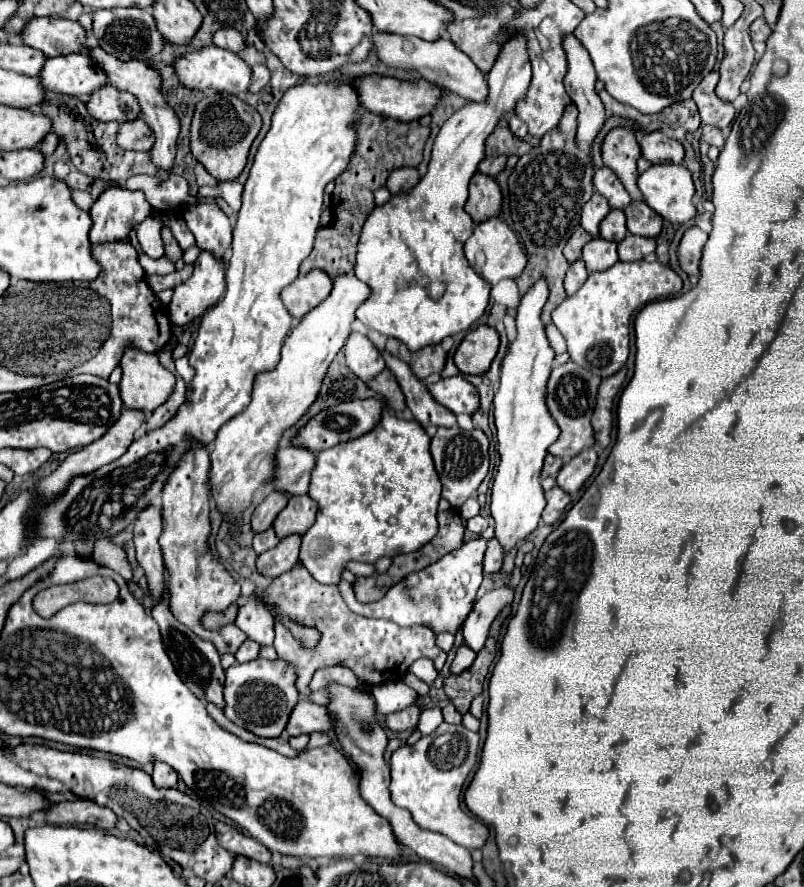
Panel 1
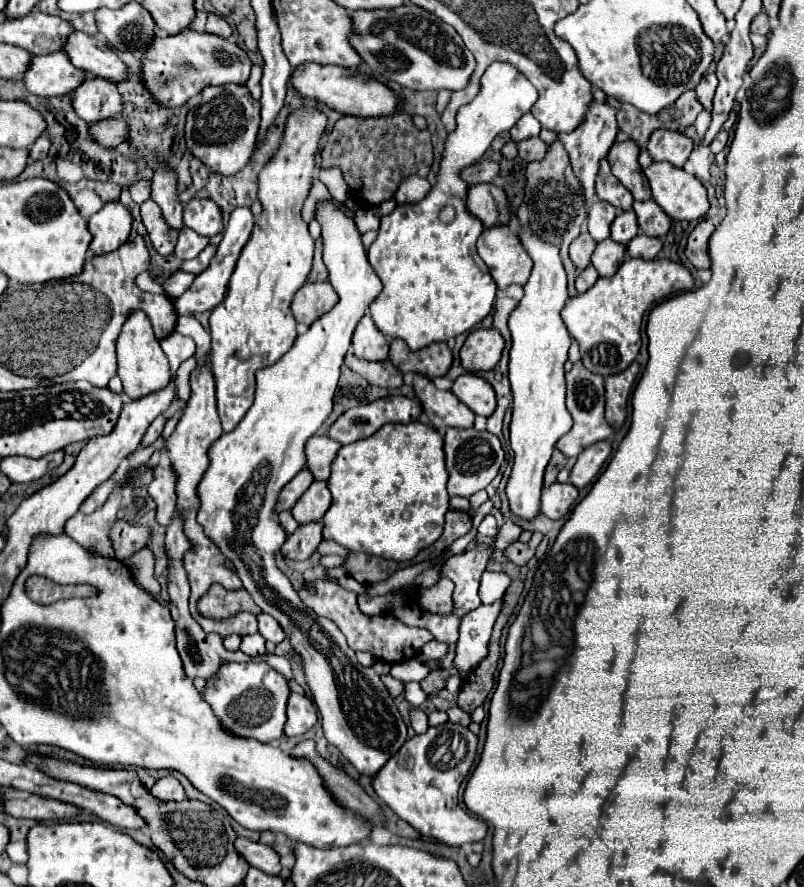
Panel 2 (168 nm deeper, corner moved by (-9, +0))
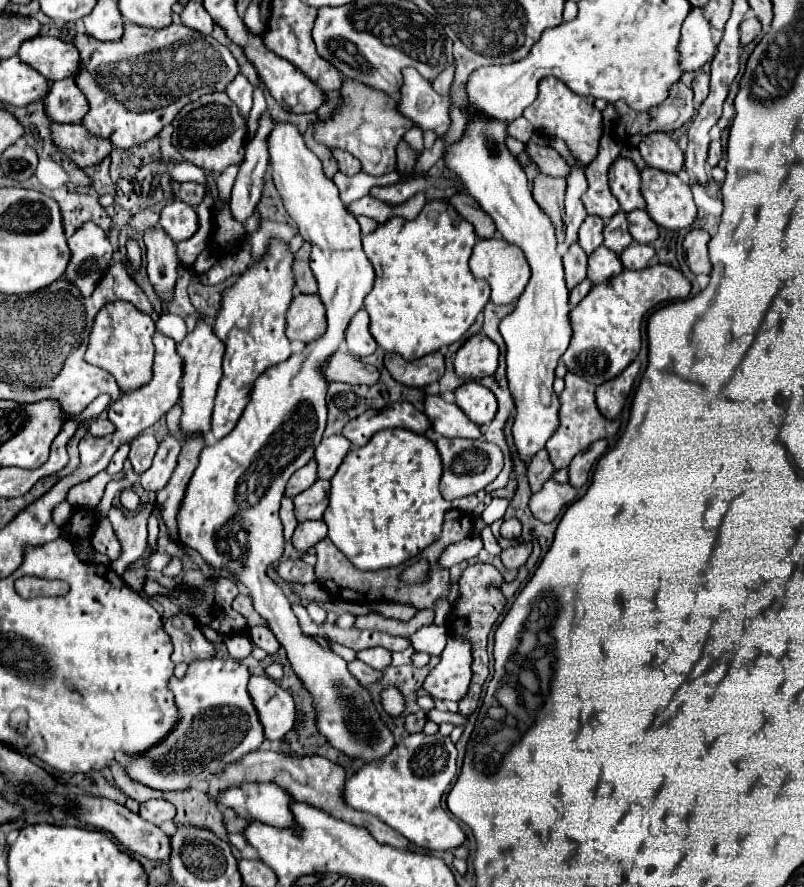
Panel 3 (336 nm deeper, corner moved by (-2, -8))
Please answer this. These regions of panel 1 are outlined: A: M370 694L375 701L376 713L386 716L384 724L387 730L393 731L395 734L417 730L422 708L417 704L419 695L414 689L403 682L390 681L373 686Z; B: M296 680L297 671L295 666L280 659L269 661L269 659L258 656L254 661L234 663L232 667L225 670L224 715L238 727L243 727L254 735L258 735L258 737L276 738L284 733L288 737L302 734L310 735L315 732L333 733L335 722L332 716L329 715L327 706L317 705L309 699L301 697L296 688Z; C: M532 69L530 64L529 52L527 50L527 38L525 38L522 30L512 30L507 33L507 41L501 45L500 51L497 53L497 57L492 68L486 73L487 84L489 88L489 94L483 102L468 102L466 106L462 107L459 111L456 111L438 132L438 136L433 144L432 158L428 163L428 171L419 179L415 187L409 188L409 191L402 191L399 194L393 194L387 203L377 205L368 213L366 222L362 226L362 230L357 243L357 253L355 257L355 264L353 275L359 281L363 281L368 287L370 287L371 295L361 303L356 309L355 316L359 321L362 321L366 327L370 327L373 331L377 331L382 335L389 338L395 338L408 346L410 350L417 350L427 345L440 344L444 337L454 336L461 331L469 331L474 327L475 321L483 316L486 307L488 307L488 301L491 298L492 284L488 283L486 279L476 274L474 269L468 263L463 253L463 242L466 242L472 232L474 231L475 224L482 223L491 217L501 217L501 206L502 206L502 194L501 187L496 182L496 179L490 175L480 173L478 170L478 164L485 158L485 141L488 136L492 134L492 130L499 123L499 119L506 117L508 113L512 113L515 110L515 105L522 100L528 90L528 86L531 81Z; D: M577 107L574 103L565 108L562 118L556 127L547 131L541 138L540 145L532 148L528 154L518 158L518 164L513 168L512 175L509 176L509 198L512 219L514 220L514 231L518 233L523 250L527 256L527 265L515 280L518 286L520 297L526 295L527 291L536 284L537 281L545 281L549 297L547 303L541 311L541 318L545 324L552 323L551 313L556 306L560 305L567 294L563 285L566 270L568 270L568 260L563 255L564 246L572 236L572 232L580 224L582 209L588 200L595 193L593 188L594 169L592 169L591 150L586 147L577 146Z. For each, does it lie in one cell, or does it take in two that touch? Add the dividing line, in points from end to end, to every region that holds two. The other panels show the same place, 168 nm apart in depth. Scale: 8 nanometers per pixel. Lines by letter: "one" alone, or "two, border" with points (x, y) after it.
A: two, border (416, 702), (414, 701), (399, 710), (385, 715)
B: two, border (301, 697), (288, 715), (285, 732)
C: two, border (477, 172), (469, 179), (468, 196), (463, 206), (465, 212), (475, 223)
D: one

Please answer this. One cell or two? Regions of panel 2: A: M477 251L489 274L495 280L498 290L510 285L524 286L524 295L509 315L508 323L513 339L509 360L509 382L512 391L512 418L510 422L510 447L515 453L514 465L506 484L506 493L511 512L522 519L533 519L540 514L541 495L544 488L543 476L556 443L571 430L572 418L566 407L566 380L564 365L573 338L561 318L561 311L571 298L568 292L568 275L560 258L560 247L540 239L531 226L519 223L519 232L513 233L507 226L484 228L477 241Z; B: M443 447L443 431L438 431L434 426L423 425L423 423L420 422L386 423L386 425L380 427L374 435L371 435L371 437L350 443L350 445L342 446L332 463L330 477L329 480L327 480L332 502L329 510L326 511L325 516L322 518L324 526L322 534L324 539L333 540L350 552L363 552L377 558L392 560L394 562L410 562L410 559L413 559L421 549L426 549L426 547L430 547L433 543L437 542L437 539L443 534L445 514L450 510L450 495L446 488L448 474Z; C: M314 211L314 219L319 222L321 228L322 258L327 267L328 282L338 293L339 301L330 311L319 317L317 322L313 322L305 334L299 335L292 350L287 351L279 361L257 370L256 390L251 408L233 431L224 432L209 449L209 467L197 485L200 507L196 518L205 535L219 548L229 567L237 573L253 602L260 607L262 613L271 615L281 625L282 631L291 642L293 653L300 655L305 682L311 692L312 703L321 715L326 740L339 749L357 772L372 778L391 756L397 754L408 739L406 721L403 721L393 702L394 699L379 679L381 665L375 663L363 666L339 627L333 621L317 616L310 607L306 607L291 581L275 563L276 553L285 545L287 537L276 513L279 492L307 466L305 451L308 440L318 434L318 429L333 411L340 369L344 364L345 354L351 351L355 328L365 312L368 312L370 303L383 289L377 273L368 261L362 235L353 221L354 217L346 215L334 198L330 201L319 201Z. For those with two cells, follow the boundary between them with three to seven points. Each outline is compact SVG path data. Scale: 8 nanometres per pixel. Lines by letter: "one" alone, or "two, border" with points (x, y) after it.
A: two, border (517, 233), (520, 243), (532, 261), (530, 274), (524, 285)
B: one
C: one

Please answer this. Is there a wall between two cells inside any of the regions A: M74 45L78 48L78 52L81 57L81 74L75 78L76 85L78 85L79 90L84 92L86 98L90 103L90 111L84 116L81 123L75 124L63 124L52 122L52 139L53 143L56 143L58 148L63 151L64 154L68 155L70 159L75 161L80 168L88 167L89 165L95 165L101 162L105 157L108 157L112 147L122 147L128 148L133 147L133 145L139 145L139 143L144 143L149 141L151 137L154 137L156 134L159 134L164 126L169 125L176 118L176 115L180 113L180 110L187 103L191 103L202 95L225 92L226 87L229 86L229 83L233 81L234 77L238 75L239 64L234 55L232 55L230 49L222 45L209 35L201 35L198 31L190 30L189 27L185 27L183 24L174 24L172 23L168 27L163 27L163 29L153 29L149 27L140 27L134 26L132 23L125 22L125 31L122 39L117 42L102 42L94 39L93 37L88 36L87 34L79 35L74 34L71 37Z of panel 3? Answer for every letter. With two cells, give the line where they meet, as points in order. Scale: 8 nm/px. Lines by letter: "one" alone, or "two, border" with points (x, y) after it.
A: two, border (80, 124), (94, 134), (107, 138), (112, 146)

